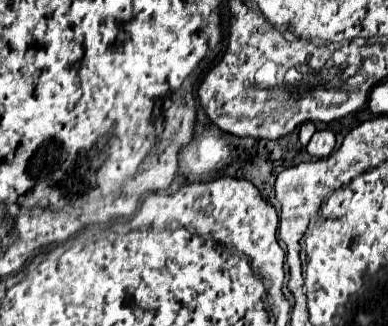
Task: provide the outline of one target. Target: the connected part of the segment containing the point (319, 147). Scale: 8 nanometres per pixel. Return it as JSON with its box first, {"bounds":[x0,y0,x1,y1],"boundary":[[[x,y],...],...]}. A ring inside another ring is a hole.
{"bounds":[307,129,337,157],"boundary":[[[329,129],[317,131],[313,135],[313,139],[309,141],[307,151],[313,157],[329,157],[331,151],[333,151],[333,147],[335,147],[335,143],[337,143],[337,139],[335,139],[335,133],[333,131],[329,131]]]}

